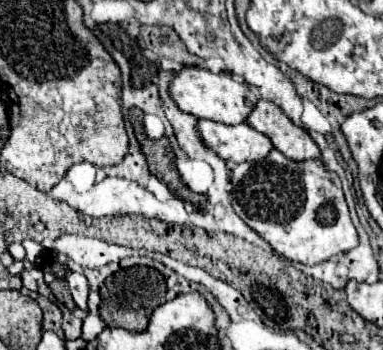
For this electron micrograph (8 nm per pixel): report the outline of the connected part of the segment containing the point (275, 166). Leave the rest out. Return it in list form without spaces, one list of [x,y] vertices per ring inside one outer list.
[[[273,149],[265,159],[257,163],[239,163],[231,171],[231,205],[233,211],[255,231],[259,233],[277,255],[297,261],[303,265],[315,265],[321,261],[327,261],[333,255],[345,253],[353,247],[357,247],[359,237],[351,223],[349,209],[343,197],[341,181],[337,173],[331,173],[323,167],[319,159],[315,161],[291,161],[277,149]]]

